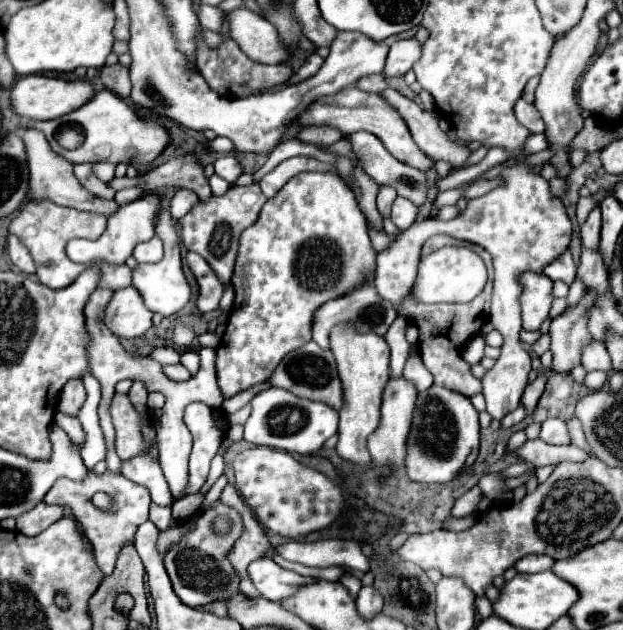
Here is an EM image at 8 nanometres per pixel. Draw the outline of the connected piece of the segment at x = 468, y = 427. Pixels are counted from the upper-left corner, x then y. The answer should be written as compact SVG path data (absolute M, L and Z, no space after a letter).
M433 385L427 391L419 393L417 405L415 405L415 415L413 415L413 425L407 441L407 475L413 481L423 481L423 483L445 483L451 481L461 469L473 465L479 453L479 419L477 419L477 409L471 405L471 401L455 393L451 389Z

